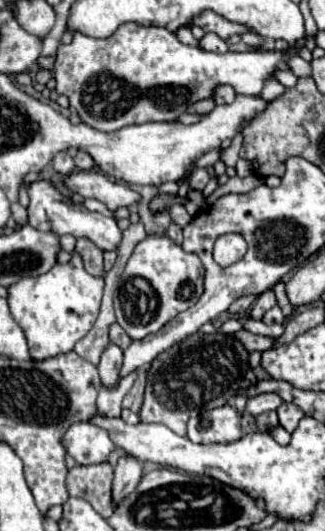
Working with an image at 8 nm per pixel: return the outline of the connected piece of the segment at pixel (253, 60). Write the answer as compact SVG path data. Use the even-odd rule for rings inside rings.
M123 23L113 35L105 39L95 39L83 35L79 31L73 33L73 41L69 45L59 45L57 61L53 77L57 79L57 93L67 95L71 101L71 109L75 109L83 123L97 131L117 131L127 125L139 125L149 121L177 121L181 113L187 111L189 105L207 99L217 85L231 85L241 95L257 95L263 85L273 79L277 69L287 69L289 59L299 55L299 49L307 45L307 37L299 39L297 45L287 47L285 51L269 49L269 51L245 51L245 53L209 53L199 47L189 47L177 41L177 37L165 27L155 25L137 25Z

